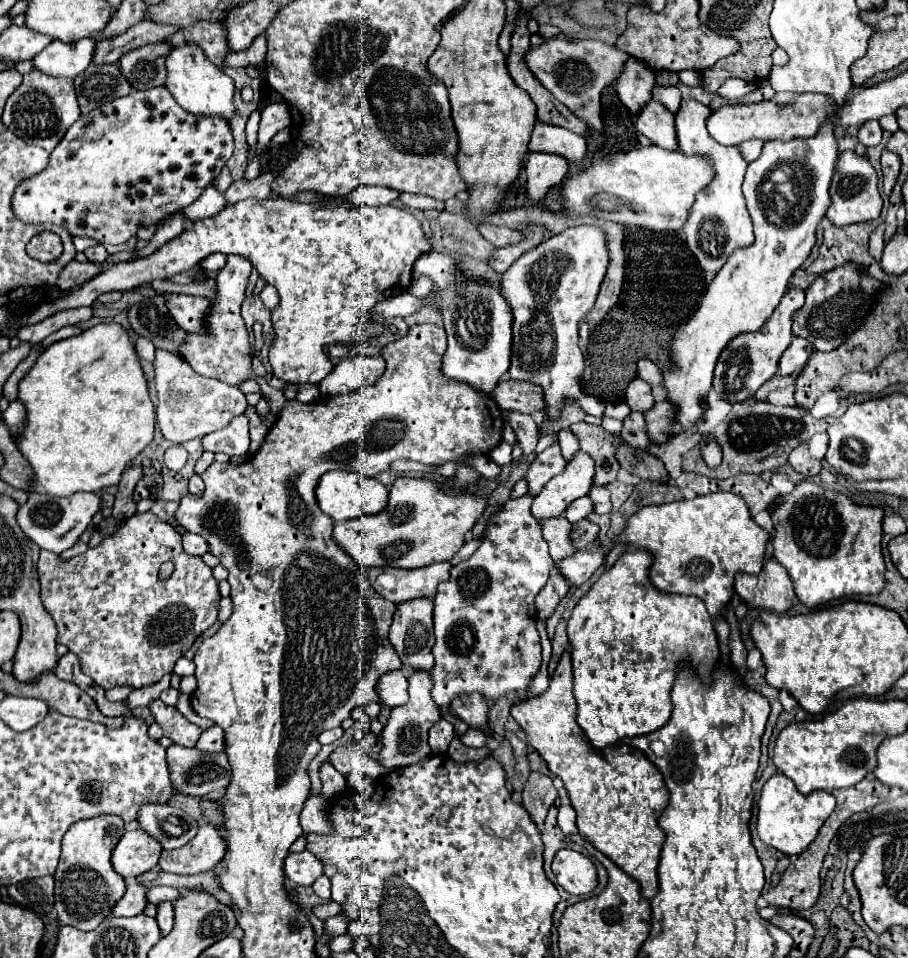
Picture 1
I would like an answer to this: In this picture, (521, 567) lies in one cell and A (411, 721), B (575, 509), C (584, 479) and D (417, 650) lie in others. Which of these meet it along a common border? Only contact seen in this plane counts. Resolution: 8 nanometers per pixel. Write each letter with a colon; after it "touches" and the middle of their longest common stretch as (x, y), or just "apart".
A: touches (431, 690)
B: apart
C: touches (531, 510)
D: touches (434, 635)

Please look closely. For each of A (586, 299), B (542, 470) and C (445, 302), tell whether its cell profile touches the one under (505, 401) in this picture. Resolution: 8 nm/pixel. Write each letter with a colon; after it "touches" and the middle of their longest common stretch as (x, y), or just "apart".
A: touches (532, 384)
B: apart
C: touches (498, 384)

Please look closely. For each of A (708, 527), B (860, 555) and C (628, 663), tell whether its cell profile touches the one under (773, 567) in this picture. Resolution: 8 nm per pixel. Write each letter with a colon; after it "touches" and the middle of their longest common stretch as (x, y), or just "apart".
A: touches (746, 573)
B: touches (788, 575)
C: apart

